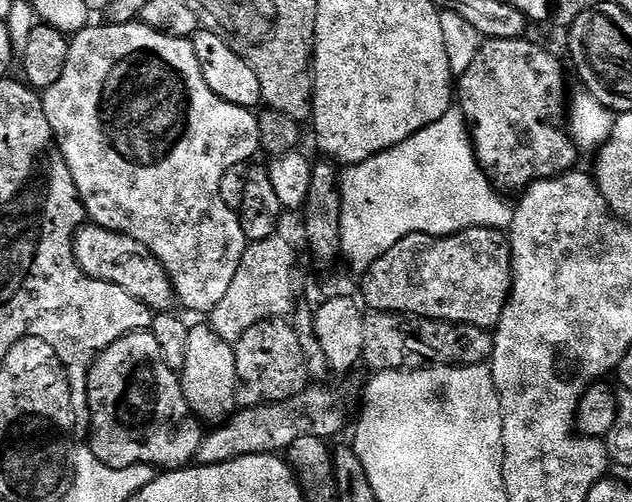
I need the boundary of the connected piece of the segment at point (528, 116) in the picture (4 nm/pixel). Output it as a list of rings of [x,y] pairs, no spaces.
[[[484,40],[477,59],[473,59],[469,71],[462,73],[457,81],[457,97],[463,100],[461,108],[471,130],[475,158],[491,184],[503,191],[522,191],[534,181],[572,172],[576,168],[575,160],[581,156],[569,132],[569,92],[563,65],[549,50],[527,40]]]

